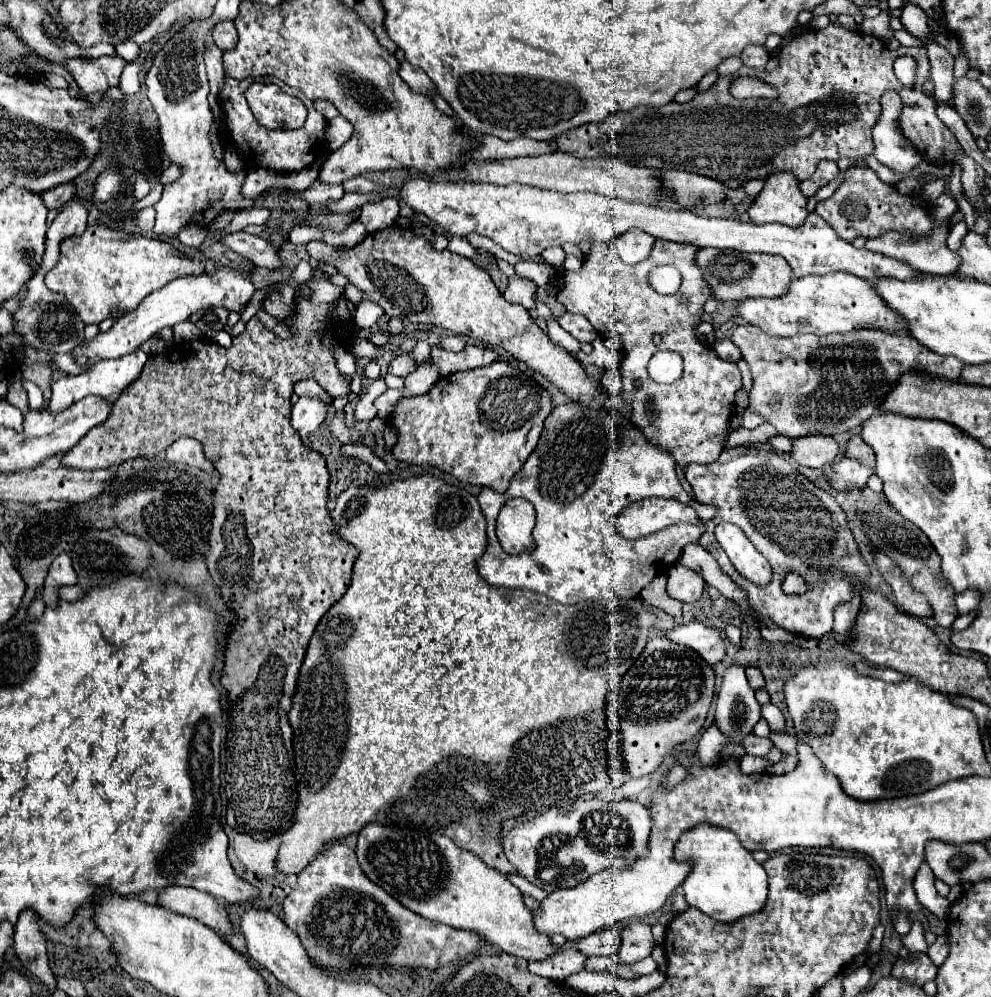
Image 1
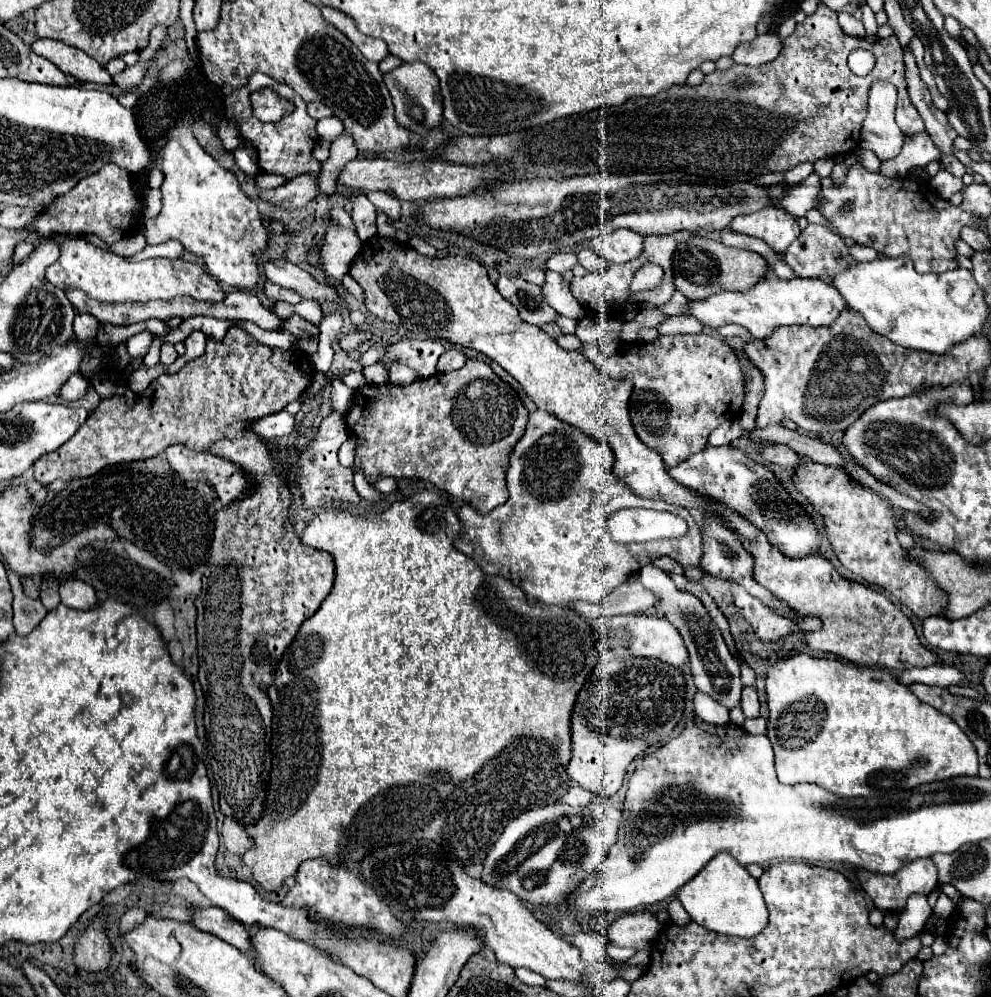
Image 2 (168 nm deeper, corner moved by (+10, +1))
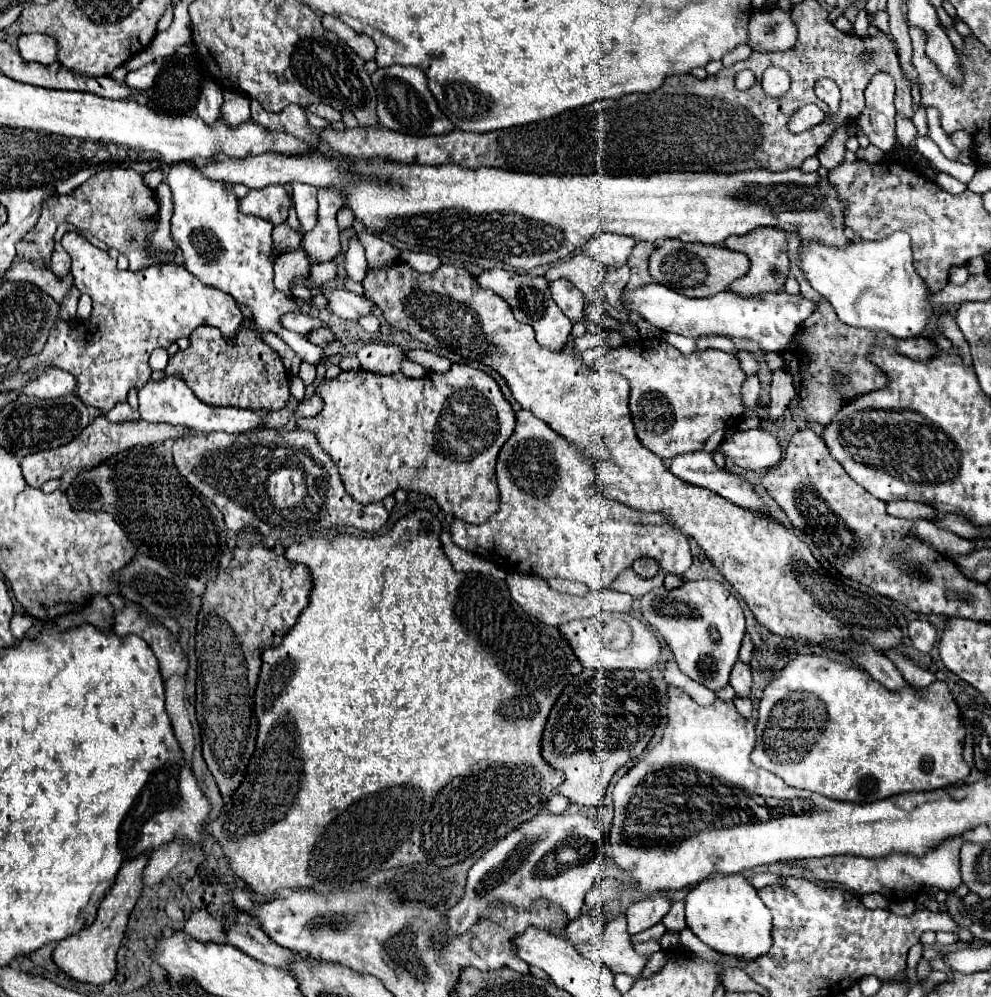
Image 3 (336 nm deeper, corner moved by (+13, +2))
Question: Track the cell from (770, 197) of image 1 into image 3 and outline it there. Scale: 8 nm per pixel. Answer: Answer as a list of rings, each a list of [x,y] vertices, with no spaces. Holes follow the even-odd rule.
[[[759,228],[753,230],[751,234],[743,234],[743,236],[731,236],[725,240],[725,246],[737,252],[743,252],[749,256],[751,260],[751,268],[749,272],[735,280],[735,284],[731,286],[733,292],[741,294],[741,296],[755,296],[761,292],[777,292],[783,288],[787,274],[789,274],[789,258],[787,258],[787,232],[785,230],[775,230],[775,228]]]

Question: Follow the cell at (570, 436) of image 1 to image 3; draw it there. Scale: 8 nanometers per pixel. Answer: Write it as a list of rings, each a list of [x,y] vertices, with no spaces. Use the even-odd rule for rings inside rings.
[[[529,410],[517,412],[515,434],[505,442],[497,458],[499,472],[499,494],[501,506],[495,514],[489,516],[485,524],[473,526],[463,520],[455,520],[451,524],[453,542],[471,554],[487,558],[495,562],[501,570],[531,574],[539,578],[565,578],[573,582],[585,584],[589,590],[603,590],[637,558],[647,556],[655,558],[661,566],[661,572],[669,574],[685,574],[693,566],[693,554],[689,548],[689,538],[661,512],[639,512],[627,504],[613,502],[601,496],[595,488],[595,472],[593,462],[587,458],[573,442],[565,442],[555,430],[551,430],[543,420],[535,418]],[[637,524],[649,526],[643,534],[639,534]]]

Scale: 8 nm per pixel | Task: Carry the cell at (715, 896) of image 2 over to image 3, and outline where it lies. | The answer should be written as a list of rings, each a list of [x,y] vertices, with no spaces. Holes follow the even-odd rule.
[[[709,876],[689,888],[687,898],[687,926],[701,942],[721,954],[735,954],[753,960],[771,948],[771,912],[765,908],[757,890],[743,876]]]

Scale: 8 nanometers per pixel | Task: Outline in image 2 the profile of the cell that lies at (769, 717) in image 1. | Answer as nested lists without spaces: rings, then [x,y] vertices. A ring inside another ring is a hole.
[[[742,687],[742,711],[746,717],[758,717],[760,713],[760,703],[756,695],[756,687]]]

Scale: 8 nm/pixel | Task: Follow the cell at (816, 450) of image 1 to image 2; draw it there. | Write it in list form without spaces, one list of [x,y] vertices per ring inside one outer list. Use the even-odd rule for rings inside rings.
[[[780,443],[764,445],[760,449],[760,455],[766,463],[774,463],[774,465],[780,465],[780,467],[786,467],[786,469],[794,469],[802,459],[796,451],[792,451],[786,445],[780,445]]]

